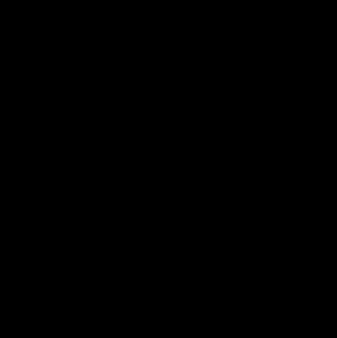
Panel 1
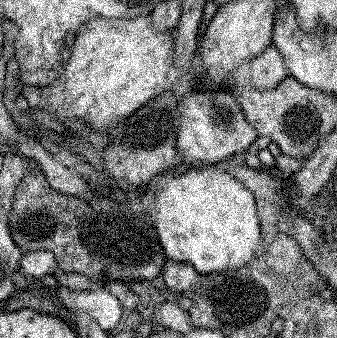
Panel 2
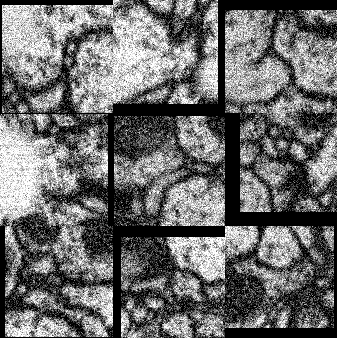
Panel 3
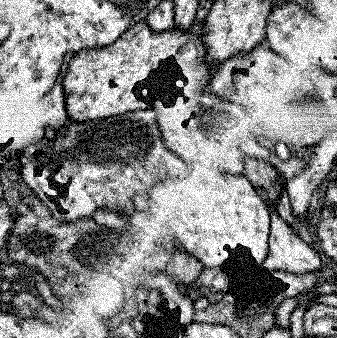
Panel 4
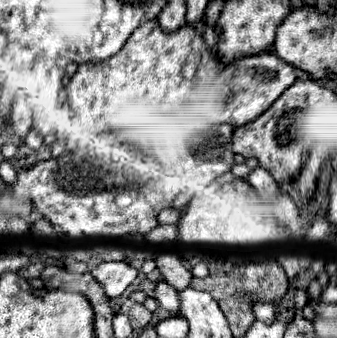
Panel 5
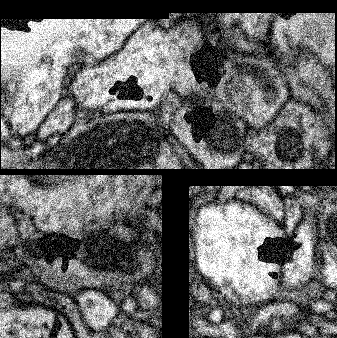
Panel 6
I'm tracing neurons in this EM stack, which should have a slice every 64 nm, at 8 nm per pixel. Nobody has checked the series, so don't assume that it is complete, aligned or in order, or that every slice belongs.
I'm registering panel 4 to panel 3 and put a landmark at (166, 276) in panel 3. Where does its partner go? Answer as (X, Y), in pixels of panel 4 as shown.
(169, 258)

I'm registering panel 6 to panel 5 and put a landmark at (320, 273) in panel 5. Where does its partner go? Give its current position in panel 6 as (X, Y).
(332, 302)

